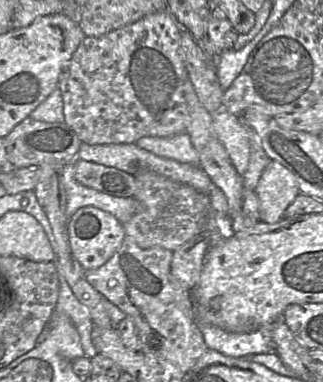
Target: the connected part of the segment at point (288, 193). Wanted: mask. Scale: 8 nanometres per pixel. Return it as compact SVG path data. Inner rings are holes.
M271 161L262 173L255 192L259 200L260 221L267 224L283 219L286 209L300 194L291 172L275 161Z

